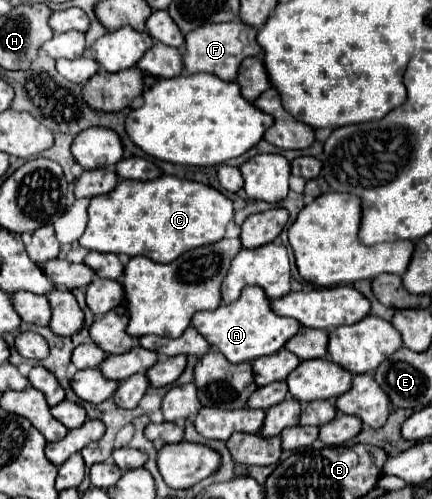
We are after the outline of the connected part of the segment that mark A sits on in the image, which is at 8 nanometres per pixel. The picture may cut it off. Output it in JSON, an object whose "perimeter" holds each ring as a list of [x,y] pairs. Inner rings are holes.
{"perimeter":[[[246,287],[242,289],[242,295],[238,301],[230,305],[220,305],[214,311],[198,311],[192,317],[192,327],[212,345],[218,347],[218,351],[230,361],[230,363],[244,363],[254,361],[264,355],[278,353],[284,343],[300,329],[300,325],[290,317],[280,317],[272,313],[268,307],[270,301],[258,287]]]}

